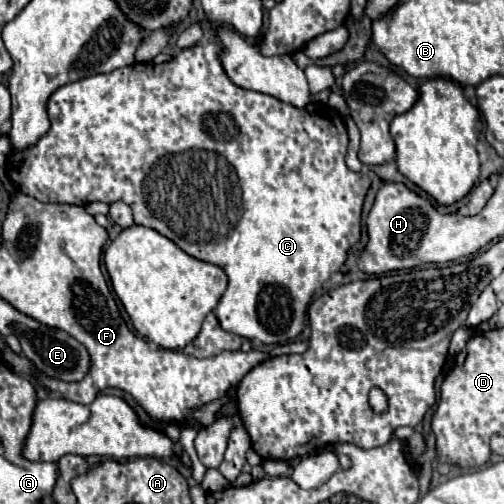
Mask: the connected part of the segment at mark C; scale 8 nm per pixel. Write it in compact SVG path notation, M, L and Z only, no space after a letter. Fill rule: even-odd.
M216 42L208 46L192 46L192 48L184 48L180 54L176 54L170 62L164 64L152 64L152 62L134 64L114 70L110 74L96 74L58 88L48 100L48 116L50 116L48 134L24 150L14 150L8 156L4 168L10 180L14 182L14 186L22 194L32 196L40 202L64 202L64 204L86 206L94 200L104 204L124 200L132 208L136 224L154 228L156 232L176 242L176 246L182 248L186 254L216 264L226 272L228 290L224 292L224 296L220 298L214 310L224 330L248 340L260 340L264 344L286 344L302 332L306 310L308 304L312 302L314 292L330 278L330 274L338 272L344 266L350 246L360 240L360 214L362 214L364 196L370 188L370 176L366 172L354 172L346 166L344 158L348 150L348 132L342 122L342 116L336 110L328 106L296 108L280 102L274 96L264 96L260 92L244 90L232 84L218 60L218 50L220 46Z

